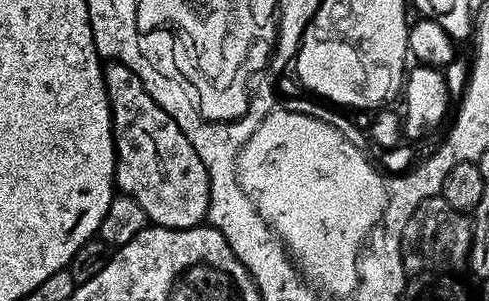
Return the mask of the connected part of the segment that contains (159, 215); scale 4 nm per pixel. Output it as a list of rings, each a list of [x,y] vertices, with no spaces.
[[[113,61],[105,67],[105,88],[107,89],[107,97],[109,98],[109,108],[113,114],[113,143],[117,146],[117,177],[115,187],[122,195],[130,195],[135,201],[139,201],[139,205],[143,205],[146,220],[155,227],[195,227],[198,226],[209,214],[209,173],[204,167],[204,162],[199,161],[199,153],[195,153],[195,149],[191,145],[191,141],[187,141],[187,137],[179,129],[179,125],[175,125],[173,116],[167,114],[160,105],[155,102],[147,93],[147,89],[143,85],[143,81],[135,74],[130,67],[122,63]]]

